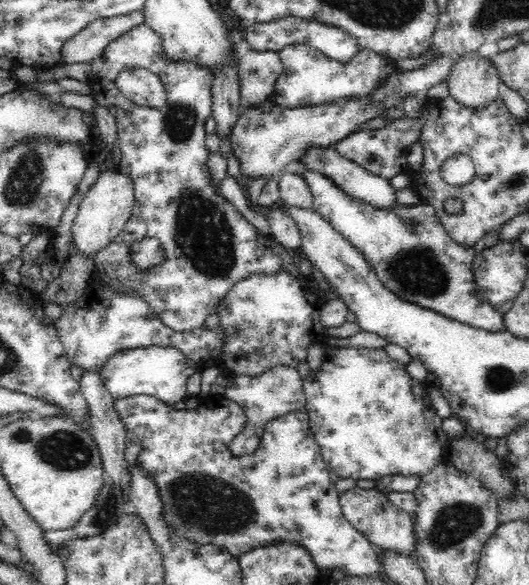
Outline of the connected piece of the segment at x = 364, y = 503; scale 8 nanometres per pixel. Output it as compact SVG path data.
M355 486L339 494L339 502L345 518L369 539L372 545L377 545L383 550L393 549L399 553L411 555L418 564L418 558L414 552L414 519L411 514L398 509L389 501L387 495L377 489L365 489Z

